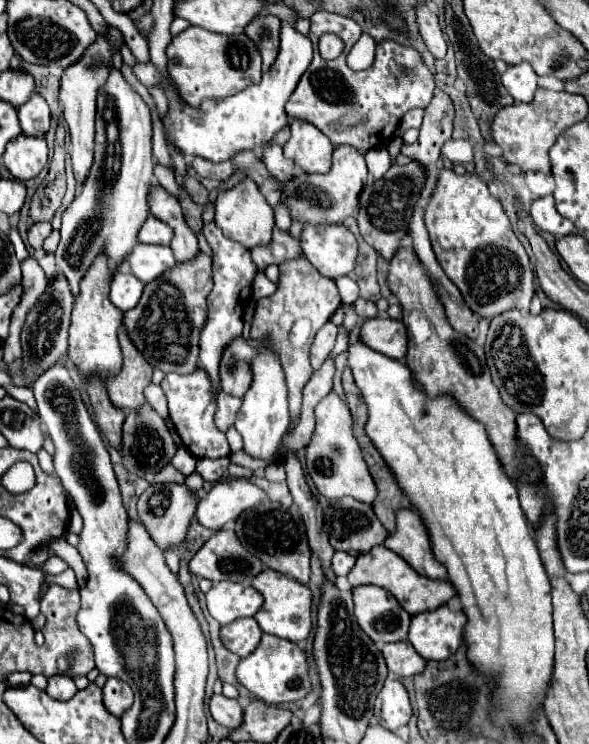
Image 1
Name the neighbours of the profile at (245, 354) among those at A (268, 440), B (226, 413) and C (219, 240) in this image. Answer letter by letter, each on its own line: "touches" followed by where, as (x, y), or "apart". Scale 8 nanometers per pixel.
A: touches (252, 372)
B: touches (230, 394)
C: touches (219, 360)

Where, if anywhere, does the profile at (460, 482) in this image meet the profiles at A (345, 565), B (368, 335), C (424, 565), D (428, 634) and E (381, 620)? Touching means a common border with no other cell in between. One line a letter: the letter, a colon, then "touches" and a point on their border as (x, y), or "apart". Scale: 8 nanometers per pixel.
A: apart
B: touches (378, 351)
C: touches (432, 546)
D: touches (465, 625)
E: apart

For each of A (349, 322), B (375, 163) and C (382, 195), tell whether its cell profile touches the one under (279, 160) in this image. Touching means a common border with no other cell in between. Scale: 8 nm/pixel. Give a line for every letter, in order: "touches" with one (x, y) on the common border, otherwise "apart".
A: apart
B: apart
C: apart

